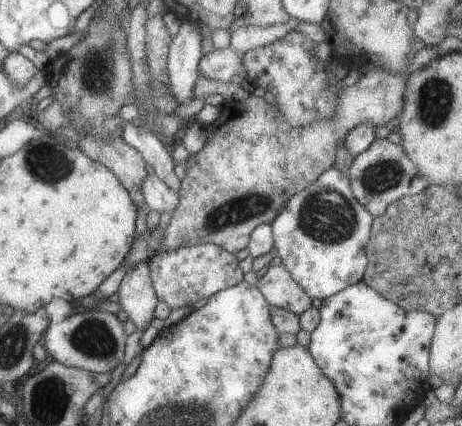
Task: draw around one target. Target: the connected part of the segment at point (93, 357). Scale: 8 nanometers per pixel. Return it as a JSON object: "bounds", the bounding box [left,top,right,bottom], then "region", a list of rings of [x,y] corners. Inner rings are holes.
{"bounds":[42,311,125,374],"region":[[[104,311],[72,313],[58,324],[49,324],[43,333],[42,347],[64,366],[81,368],[89,373],[103,374],[119,365],[123,359],[125,333],[115,314]]]}

